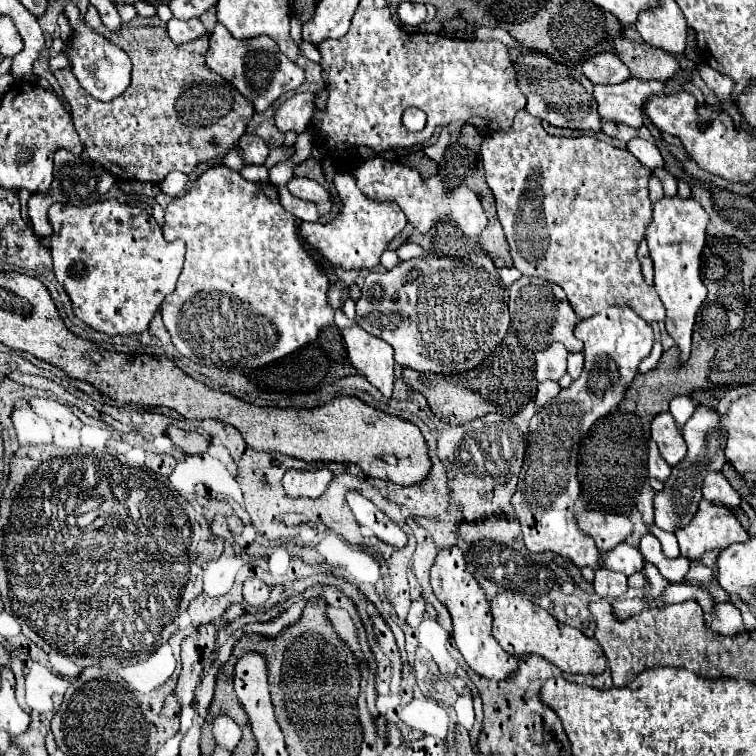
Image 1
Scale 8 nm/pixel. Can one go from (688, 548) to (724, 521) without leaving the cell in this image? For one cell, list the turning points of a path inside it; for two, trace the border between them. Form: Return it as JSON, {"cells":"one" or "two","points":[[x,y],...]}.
{"cells":"one","points":[[710,536]]}

